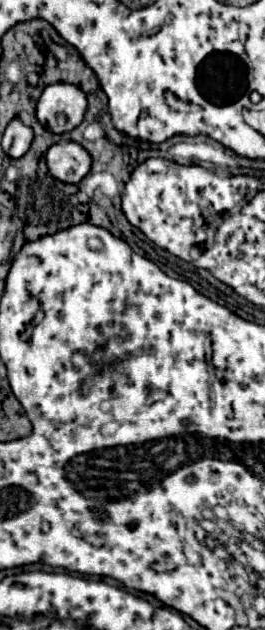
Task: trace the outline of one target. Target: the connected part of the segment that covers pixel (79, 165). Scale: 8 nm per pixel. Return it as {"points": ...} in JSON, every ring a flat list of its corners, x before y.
{"points":[[59,142,47,150,49,174,65,184,79,184,91,168,91,156,75,142]]}

